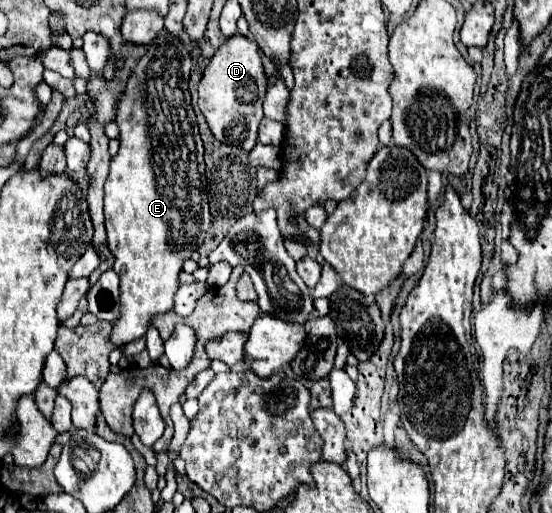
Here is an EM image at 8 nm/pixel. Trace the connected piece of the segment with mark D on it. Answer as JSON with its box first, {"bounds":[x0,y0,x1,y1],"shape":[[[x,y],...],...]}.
{"bounds":[200,33,266,151],"shape":[[[236,33],[228,37],[210,63],[206,65],[200,79],[200,111],[204,113],[214,137],[226,145],[236,145],[250,151],[258,137],[258,125],[264,117],[262,101],[266,93],[266,73],[260,61],[258,43]]]}

